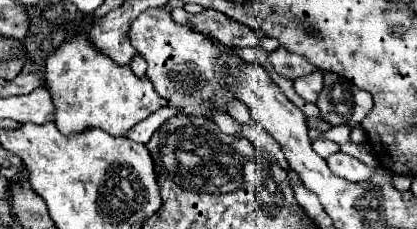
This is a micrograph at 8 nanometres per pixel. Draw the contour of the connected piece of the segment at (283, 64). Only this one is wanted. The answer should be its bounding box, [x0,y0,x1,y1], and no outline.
[269,46,315,80]

